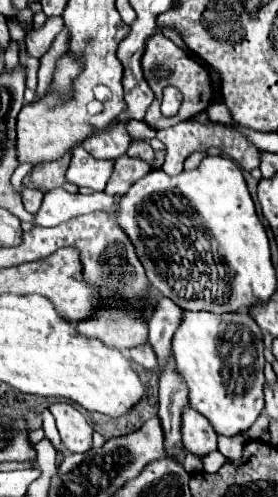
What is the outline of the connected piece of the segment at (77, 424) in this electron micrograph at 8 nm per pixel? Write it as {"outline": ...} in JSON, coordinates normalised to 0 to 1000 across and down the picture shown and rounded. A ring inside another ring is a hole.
{"outline":[[[191,811],[176,819],[205,847],[205,867],[219,875],[227,899],[255,911],[313,911],[335,891],[335,859],[255,811]]]}

